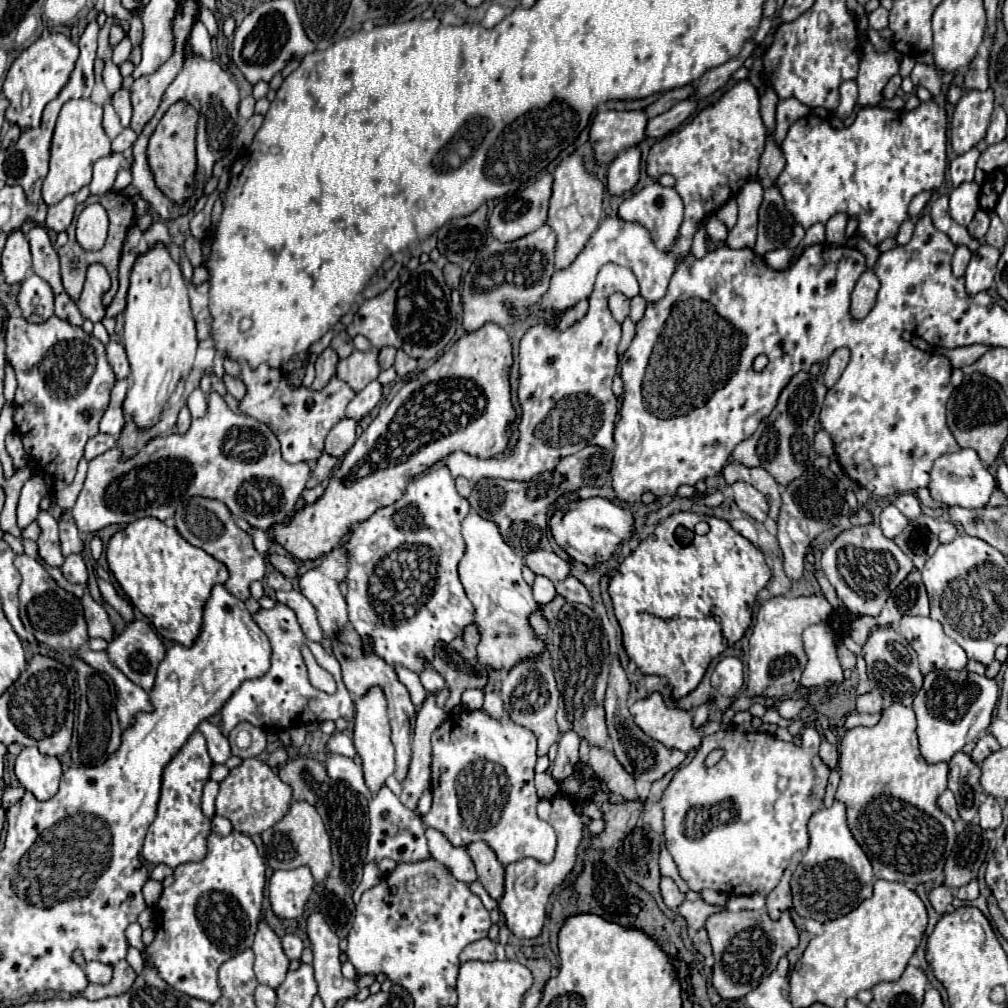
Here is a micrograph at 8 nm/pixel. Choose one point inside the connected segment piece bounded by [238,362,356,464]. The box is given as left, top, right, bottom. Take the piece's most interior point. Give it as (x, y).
(300, 417)

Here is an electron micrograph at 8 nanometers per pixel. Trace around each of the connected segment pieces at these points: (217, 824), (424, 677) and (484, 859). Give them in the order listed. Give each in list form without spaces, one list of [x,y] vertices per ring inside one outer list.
[[[214,816],[212,818],[212,832],[218,836],[228,836],[232,832],[232,824],[228,822],[228,818],[222,816]]]
[[[426,668],[426,670],[420,674],[420,680],[422,680],[422,686],[426,688],[428,694],[446,690],[446,682],[444,682],[444,678],[442,678],[436,670],[432,670],[432,668]]]
[[[472,842],[466,850],[476,866],[478,880],[488,890],[488,894],[498,900],[504,892],[504,866],[498,862],[494,850],[486,842]]]

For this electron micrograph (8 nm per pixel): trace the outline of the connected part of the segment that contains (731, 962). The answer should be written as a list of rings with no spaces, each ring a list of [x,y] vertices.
[[[742,910],[742,912],[720,912],[712,914],[706,922],[706,930],[714,950],[714,974],[712,984],[722,1000],[738,1000],[754,990],[760,980],[774,972],[778,960],[798,946],[800,930],[792,920],[790,912],[784,912],[778,920],[772,920],[766,912]]]

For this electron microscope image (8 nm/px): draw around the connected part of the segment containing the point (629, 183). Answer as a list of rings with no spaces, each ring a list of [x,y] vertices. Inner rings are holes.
[[[632,146],[616,156],[608,168],[608,192],[612,196],[622,196],[630,192],[640,178],[640,150]]]

